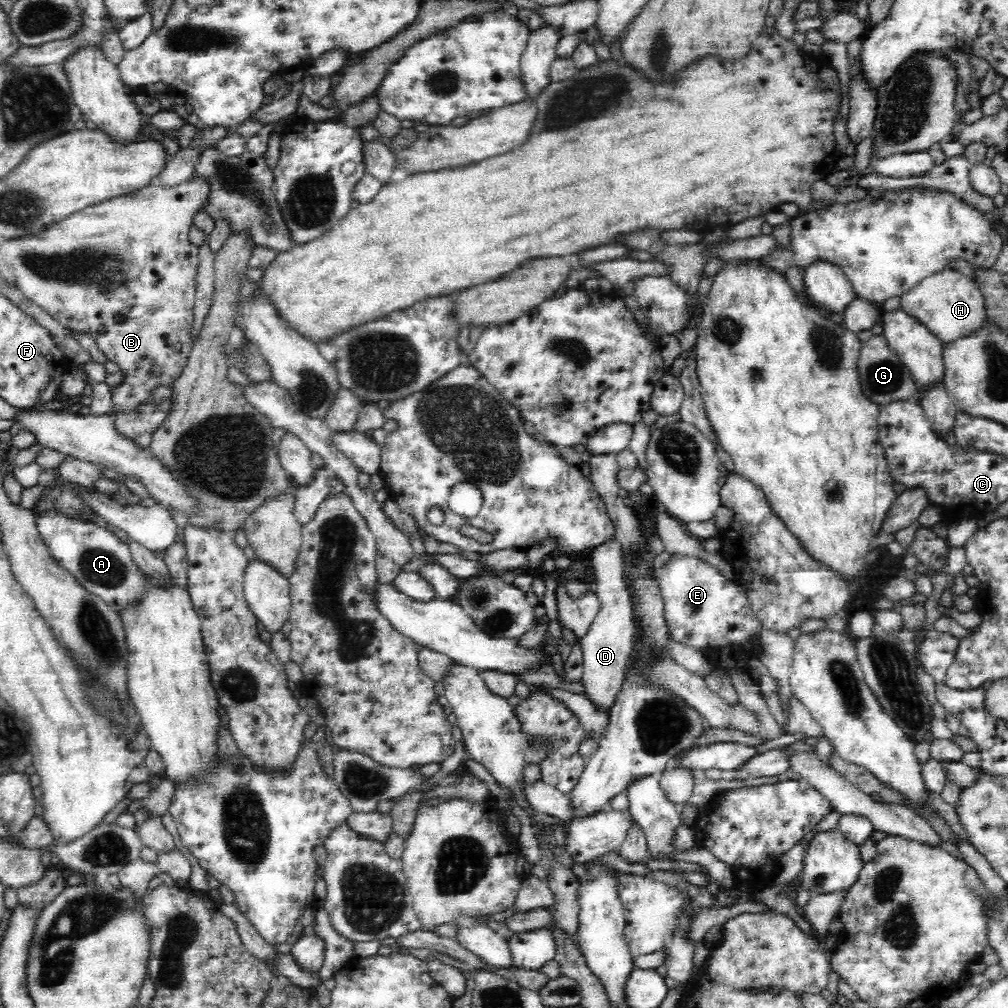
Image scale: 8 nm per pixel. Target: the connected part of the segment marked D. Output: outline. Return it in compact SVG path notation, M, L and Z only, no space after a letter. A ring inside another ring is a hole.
M615 540L603 542L589 553L588 562L591 571L596 576L593 593L597 595L600 609L588 632L579 640L583 652L582 684L586 688L585 695L603 710L609 710L614 704L614 698L620 690L624 668L628 664L630 646L634 633L633 605L622 572L622 549Z

